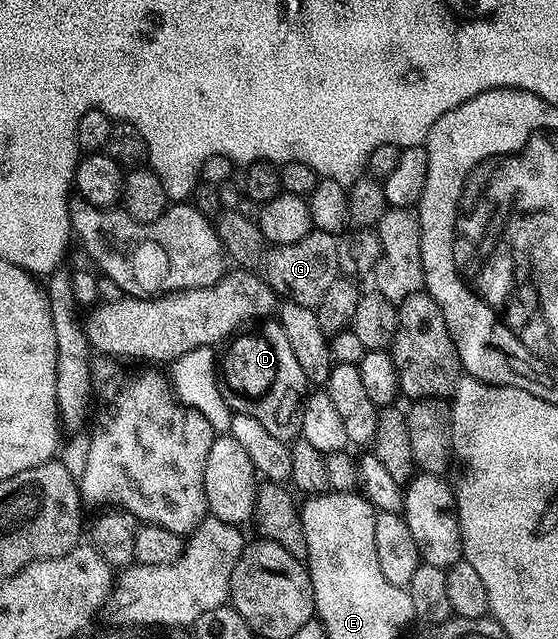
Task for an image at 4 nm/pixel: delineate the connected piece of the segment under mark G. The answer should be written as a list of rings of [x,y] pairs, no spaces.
[[[311,229],[304,240],[267,249],[264,254],[264,280],[279,299],[317,308],[332,282],[339,278],[336,244],[338,238],[323,230]]]

